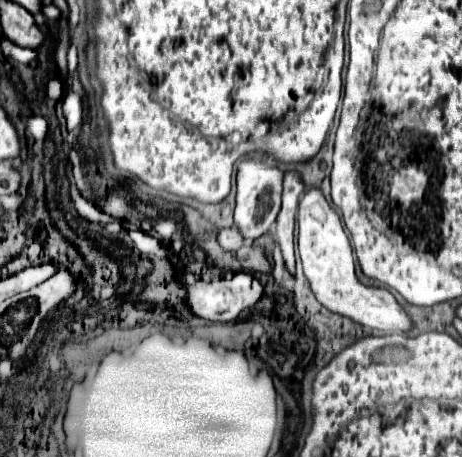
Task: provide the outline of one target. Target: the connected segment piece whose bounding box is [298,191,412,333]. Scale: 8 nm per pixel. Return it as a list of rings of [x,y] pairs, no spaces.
[[[308,191],[302,195],[298,209],[298,253],[302,259],[304,275],[310,283],[314,297],[332,313],[350,317],[352,321],[378,329],[384,333],[406,333],[412,327],[410,317],[398,305],[394,295],[384,287],[366,287],[358,281],[354,273],[354,257],[350,241],[342,229],[340,217],[330,209],[324,195],[318,191]]]

